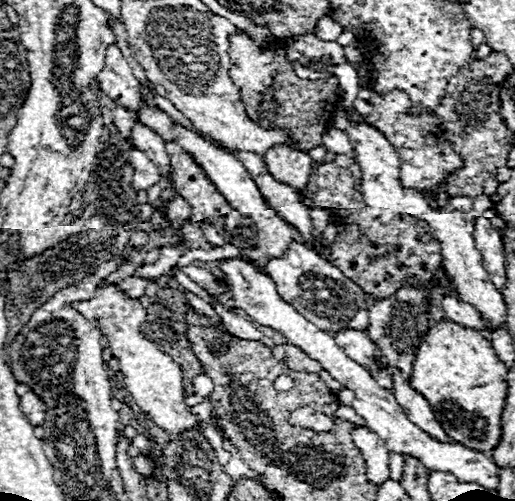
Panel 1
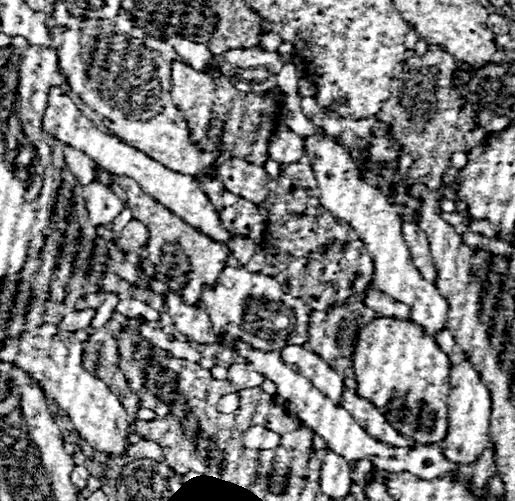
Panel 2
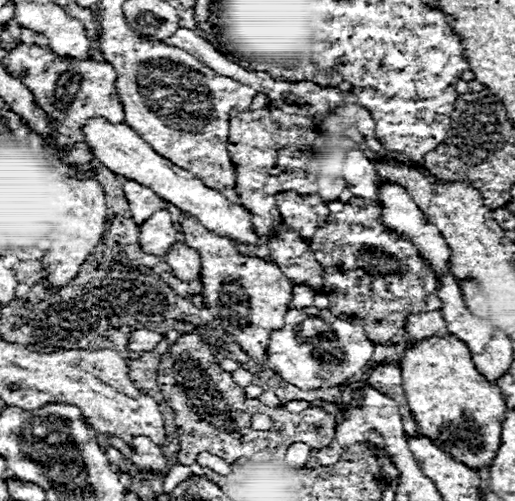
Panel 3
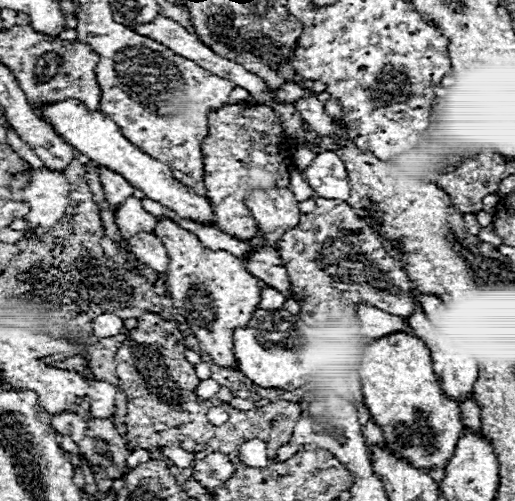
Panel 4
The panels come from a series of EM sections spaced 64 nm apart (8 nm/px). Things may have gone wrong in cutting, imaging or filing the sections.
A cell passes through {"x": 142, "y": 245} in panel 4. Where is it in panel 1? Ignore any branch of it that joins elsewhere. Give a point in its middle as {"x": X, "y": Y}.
{"x": 178, "y": 210}

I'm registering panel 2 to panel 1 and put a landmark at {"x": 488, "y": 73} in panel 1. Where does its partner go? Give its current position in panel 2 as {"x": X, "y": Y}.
{"x": 429, "y": 63}

